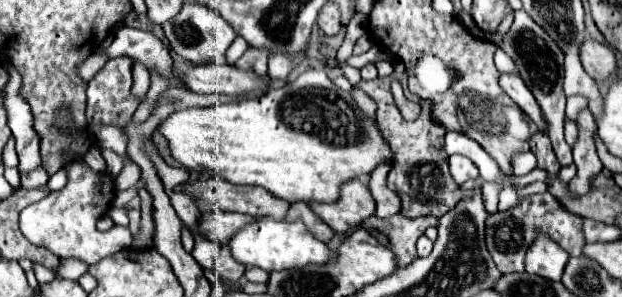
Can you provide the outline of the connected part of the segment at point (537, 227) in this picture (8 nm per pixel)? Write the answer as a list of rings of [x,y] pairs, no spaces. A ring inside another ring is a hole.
[[[549,192],[521,198],[513,208],[509,208],[505,212],[497,210],[495,214],[489,214],[489,218],[485,222],[487,250],[503,274],[525,270],[525,254],[539,234],[549,236],[569,256],[581,256],[581,248],[585,246],[583,218],[579,214],[573,214],[567,208],[563,208]]]

